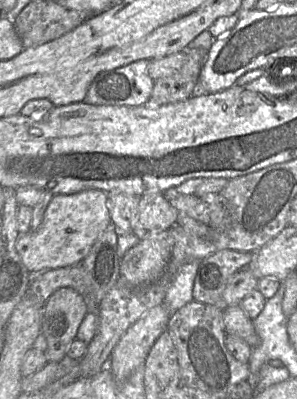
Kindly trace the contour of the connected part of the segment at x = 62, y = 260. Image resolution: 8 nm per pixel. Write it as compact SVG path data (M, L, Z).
M89 189L75 194L56 194L51 199L40 227L20 234L16 250L27 270L36 275L82 263L91 247L110 225L108 194L100 189Z

